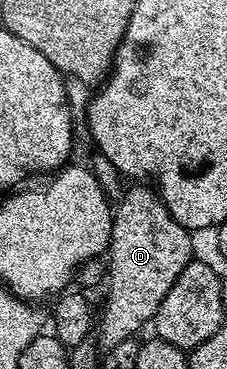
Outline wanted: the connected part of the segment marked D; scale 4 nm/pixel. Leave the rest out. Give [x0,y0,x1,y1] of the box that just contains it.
[95,183,194,352]

